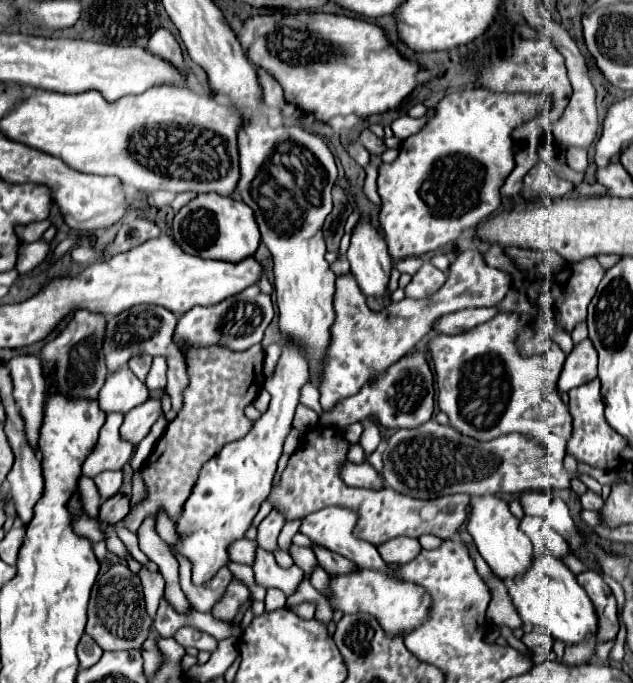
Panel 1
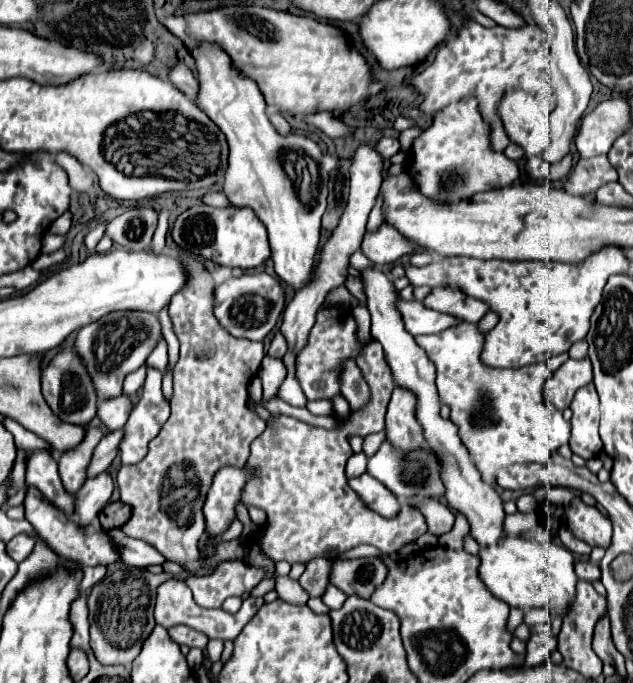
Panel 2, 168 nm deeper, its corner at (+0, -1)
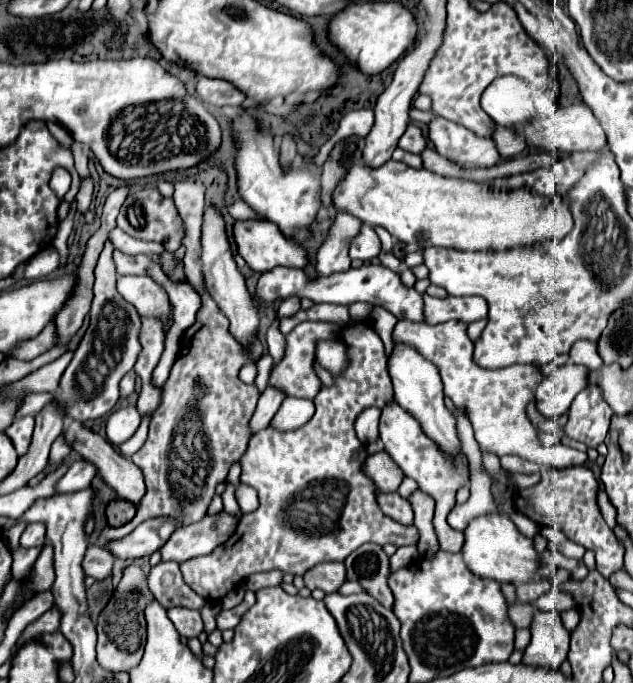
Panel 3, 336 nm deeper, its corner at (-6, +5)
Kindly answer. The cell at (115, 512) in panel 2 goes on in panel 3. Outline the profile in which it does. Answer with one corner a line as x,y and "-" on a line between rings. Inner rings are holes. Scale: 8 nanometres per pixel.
112,500
106,508
106,516
108,516
108,524
110,526
122,526
126,522
130,522
136,514
136,506
128,500

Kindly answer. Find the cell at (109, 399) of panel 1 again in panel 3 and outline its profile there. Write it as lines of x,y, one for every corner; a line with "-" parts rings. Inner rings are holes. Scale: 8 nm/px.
134,406
122,408
118,412
112,412
106,422
106,434
112,444
120,444
134,436
134,432
140,426
140,414

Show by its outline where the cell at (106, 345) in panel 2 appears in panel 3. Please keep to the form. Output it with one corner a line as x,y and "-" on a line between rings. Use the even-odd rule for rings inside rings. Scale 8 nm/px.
106,240
104,250
96,264
96,282
94,282
94,300
90,308
90,326
76,348
76,354
62,374
60,390
56,394
58,406
66,410
66,422
86,422
96,420
110,412
120,398
118,384
126,372
132,370
136,364
136,358
140,354
140,316
138,310
126,302
118,290
116,290
116,264
112,260
114,244

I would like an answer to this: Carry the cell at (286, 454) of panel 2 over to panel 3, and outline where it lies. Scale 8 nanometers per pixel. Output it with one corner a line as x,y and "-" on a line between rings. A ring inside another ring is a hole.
350,322
342,326
340,340
346,346
346,368
334,376
332,386
324,386
314,396
316,412
302,428
292,432
278,432
278,430
260,430
248,442
246,454
240,458
242,464
242,482
250,484
258,492
260,506
254,512
242,514
238,528
230,542
218,546
208,556
198,556
194,560
182,562
180,570
184,582
202,598
206,600
222,600
236,584
246,580
250,574
256,572
270,572
282,570
290,574
302,576
306,570
314,568
322,562
344,562
346,556
356,550
358,546
372,542
378,546
394,544
406,546
418,542
416,526
402,526
382,514
373,481
364,474
362,466
368,458
366,446
356,438
352,422
356,416
368,408
384,408
394,400
392,380
388,374
388,358
384,354
384,344
370,322

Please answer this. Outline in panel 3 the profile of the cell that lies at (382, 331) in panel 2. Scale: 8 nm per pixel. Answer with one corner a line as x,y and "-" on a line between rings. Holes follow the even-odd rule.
406,344
394,346
392,358
388,360
388,370
390,378
394,384
394,396
396,402
410,412
420,424
422,430
448,454
458,454
460,452
460,440
456,434
456,420
452,412
444,406
444,394
442,394
442,380
438,374
438,368
430,364
426,358
422,358
416,350
412,350

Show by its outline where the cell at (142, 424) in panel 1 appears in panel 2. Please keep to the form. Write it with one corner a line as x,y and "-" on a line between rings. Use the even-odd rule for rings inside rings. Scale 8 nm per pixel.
120,428
118,432
108,432
100,444
96,446
94,450
94,456
92,456
92,462
88,466
88,478
108,470
108,466
112,464
112,460
118,456
118,450
120,450
120,436
124,436
124,428

